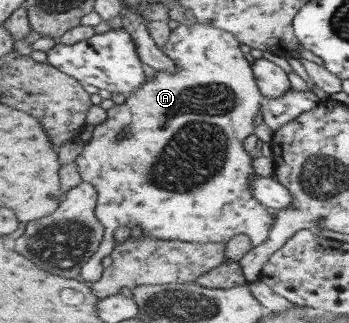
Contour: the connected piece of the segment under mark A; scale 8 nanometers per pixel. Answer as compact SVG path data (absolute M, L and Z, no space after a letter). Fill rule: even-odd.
M199 22L190 25L180 25L172 31L171 38L162 48L162 51L169 55L177 64L177 71L155 71L155 75L147 78L143 86L127 96L123 104L114 105L107 112L107 119L97 126L94 126L92 137L85 143L82 153L75 162L80 167L81 177L84 182L89 182L97 188L98 204L96 206L97 218L105 225L104 240L97 250L97 253L88 263L81 268L81 274L85 280L99 281L103 276L103 260L111 256L118 244L115 242L115 228L141 228L142 234L159 241L182 241L193 243L227 243L233 236L246 234L254 247L264 244L269 239L269 233L276 221L276 217L269 214L267 207L253 195L252 177L256 174L253 168L255 153L245 150L243 142L255 132L255 120L262 114L262 102L264 94L261 93L252 62L245 58L241 50L241 41L233 33L225 29L215 28ZM126 131L126 138L118 141L118 137Z

